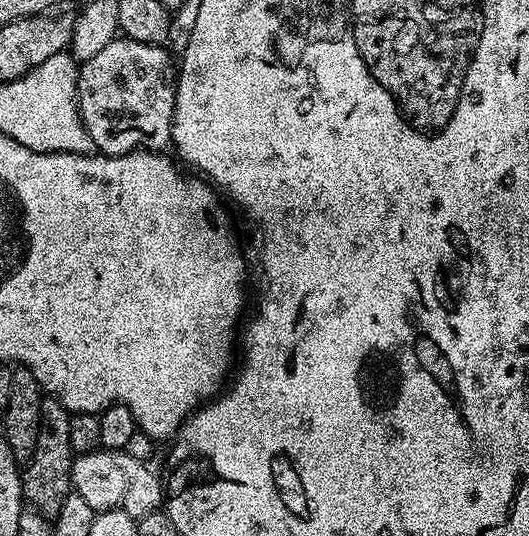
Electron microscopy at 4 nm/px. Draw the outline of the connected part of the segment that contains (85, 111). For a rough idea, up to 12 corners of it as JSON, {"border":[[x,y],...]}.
{"border":[[117,37],[76,82],[97,152],[163,152],[169,48]]}

